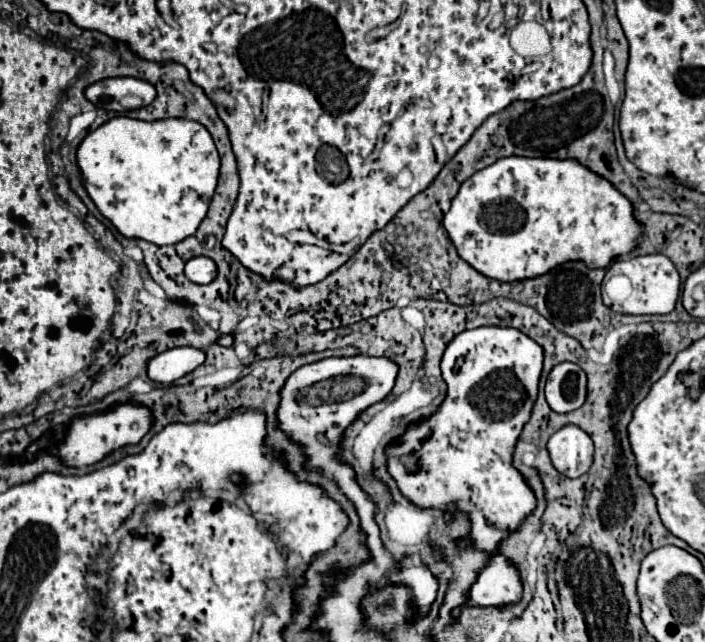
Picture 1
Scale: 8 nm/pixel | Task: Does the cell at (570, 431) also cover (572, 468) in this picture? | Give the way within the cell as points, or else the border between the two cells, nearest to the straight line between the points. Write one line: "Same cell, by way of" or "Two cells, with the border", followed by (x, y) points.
Same cell, by way of (572, 450)

